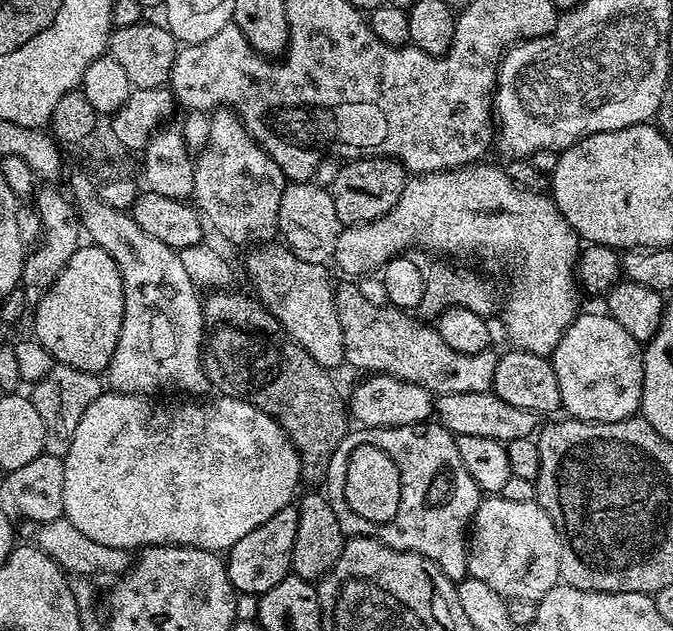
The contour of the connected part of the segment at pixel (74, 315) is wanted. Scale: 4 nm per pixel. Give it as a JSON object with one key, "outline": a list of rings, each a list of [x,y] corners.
{"outline":[[[85,243],[73,254],[70,262],[66,262],[56,281],[44,293],[40,303],[35,305],[36,340],[53,356],[56,364],[65,364],[97,374],[103,373],[118,346],[122,330],[123,300],[122,274],[119,273],[114,258],[98,245]]]}

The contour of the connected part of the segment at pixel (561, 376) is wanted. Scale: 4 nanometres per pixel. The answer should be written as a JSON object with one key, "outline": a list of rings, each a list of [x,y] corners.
{"outline":[[[596,312],[577,315],[550,359],[554,374],[558,374],[558,390],[562,390],[562,408],[569,417],[601,424],[629,420],[640,412],[644,348],[612,316]]]}

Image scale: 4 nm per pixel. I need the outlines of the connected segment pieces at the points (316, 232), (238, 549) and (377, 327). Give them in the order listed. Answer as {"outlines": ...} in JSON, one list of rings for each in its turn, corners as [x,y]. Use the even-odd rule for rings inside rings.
{"outlines":[[[[293,181],[285,185],[279,202],[277,233],[285,247],[298,258],[304,262],[327,265],[336,255],[341,227],[333,196],[327,187],[322,188],[311,181]]],[[[289,506],[278,510],[274,518],[250,530],[246,538],[238,538],[238,542],[234,542],[234,546],[228,549],[226,553],[228,577],[232,585],[236,587],[237,593],[244,595],[245,592],[248,596],[259,598],[292,572],[294,538],[298,534],[299,517],[299,507]]],[[[352,282],[336,288],[336,310],[342,326],[344,359],[361,368],[364,374],[397,376],[414,382],[436,396],[446,394],[482,394],[492,391],[497,353],[489,350],[478,354],[458,354],[442,342],[431,323],[421,322],[403,308],[388,304],[373,306],[362,298],[359,287]]]]}

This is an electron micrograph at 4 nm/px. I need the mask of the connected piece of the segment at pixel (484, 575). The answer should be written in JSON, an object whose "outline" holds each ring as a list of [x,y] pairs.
{"outline":[[[501,496],[481,499],[475,518],[470,525],[468,538],[468,573],[484,582],[504,599],[541,600],[560,582],[561,538],[553,519],[536,501],[513,502]]]}

